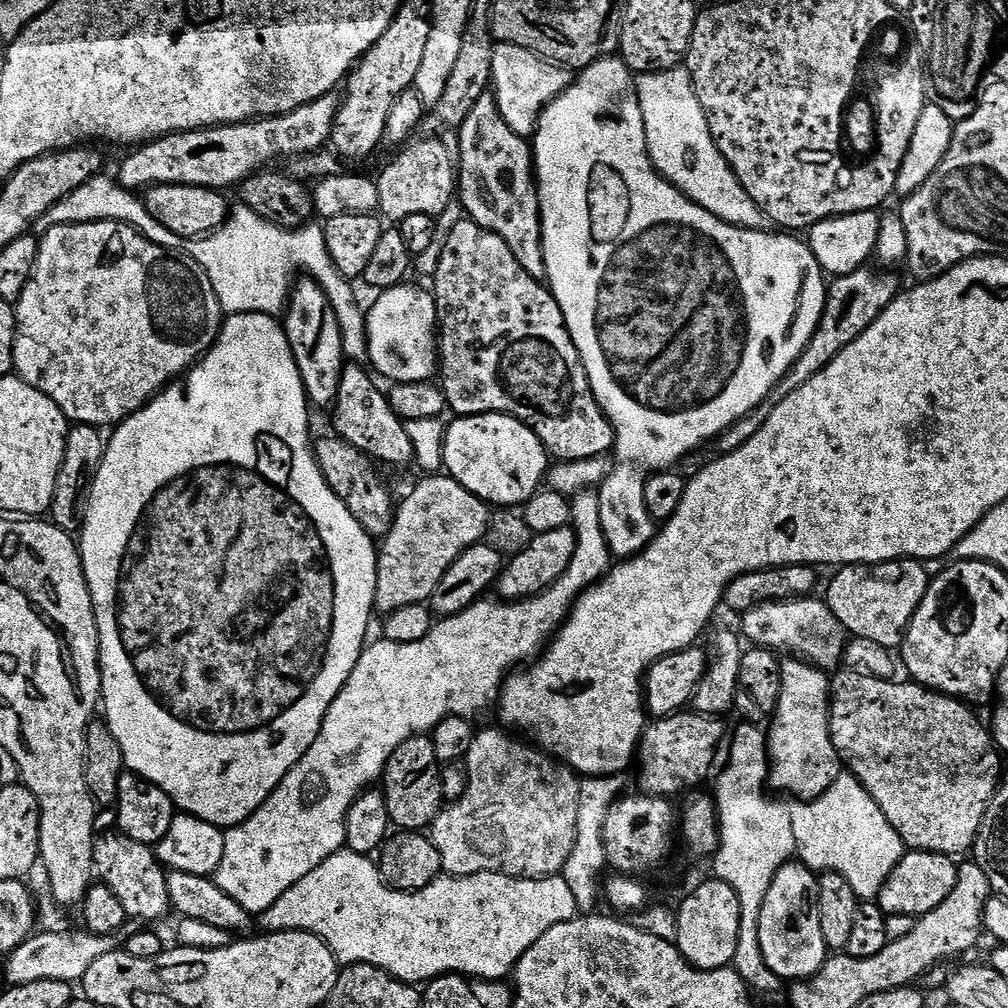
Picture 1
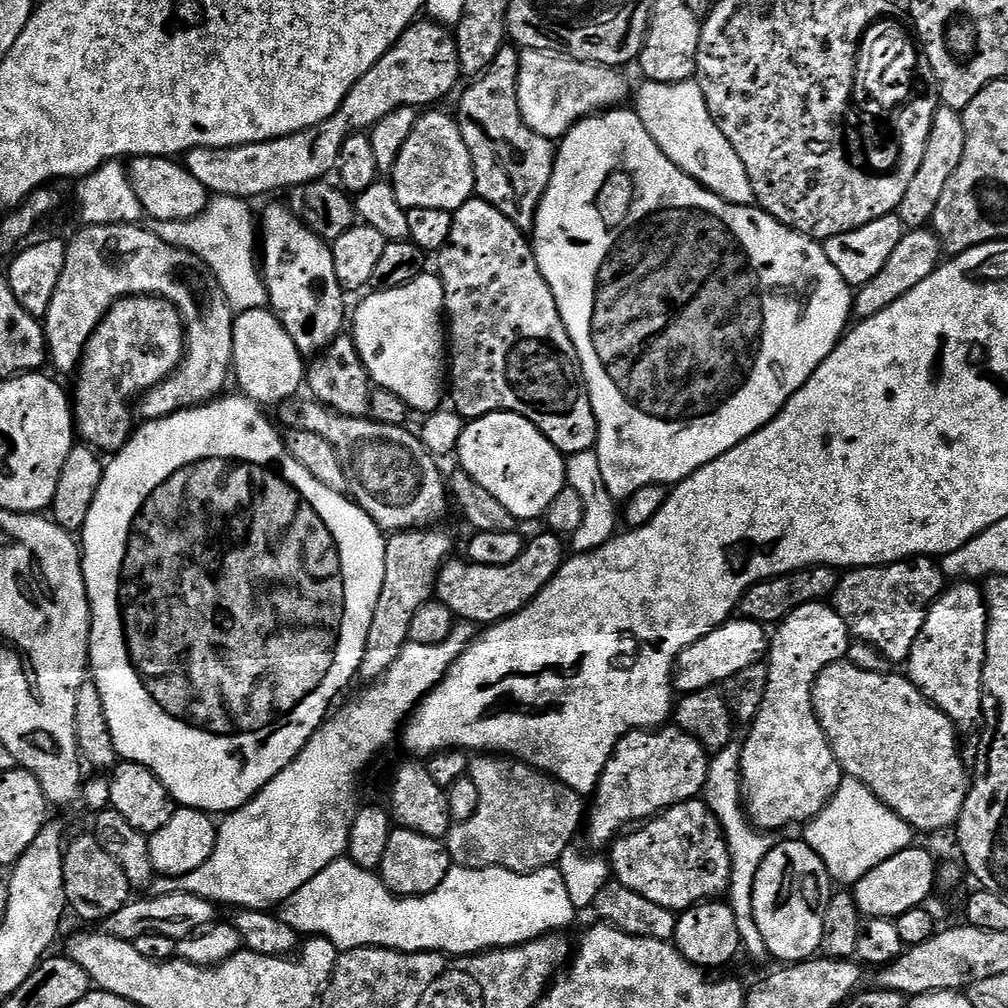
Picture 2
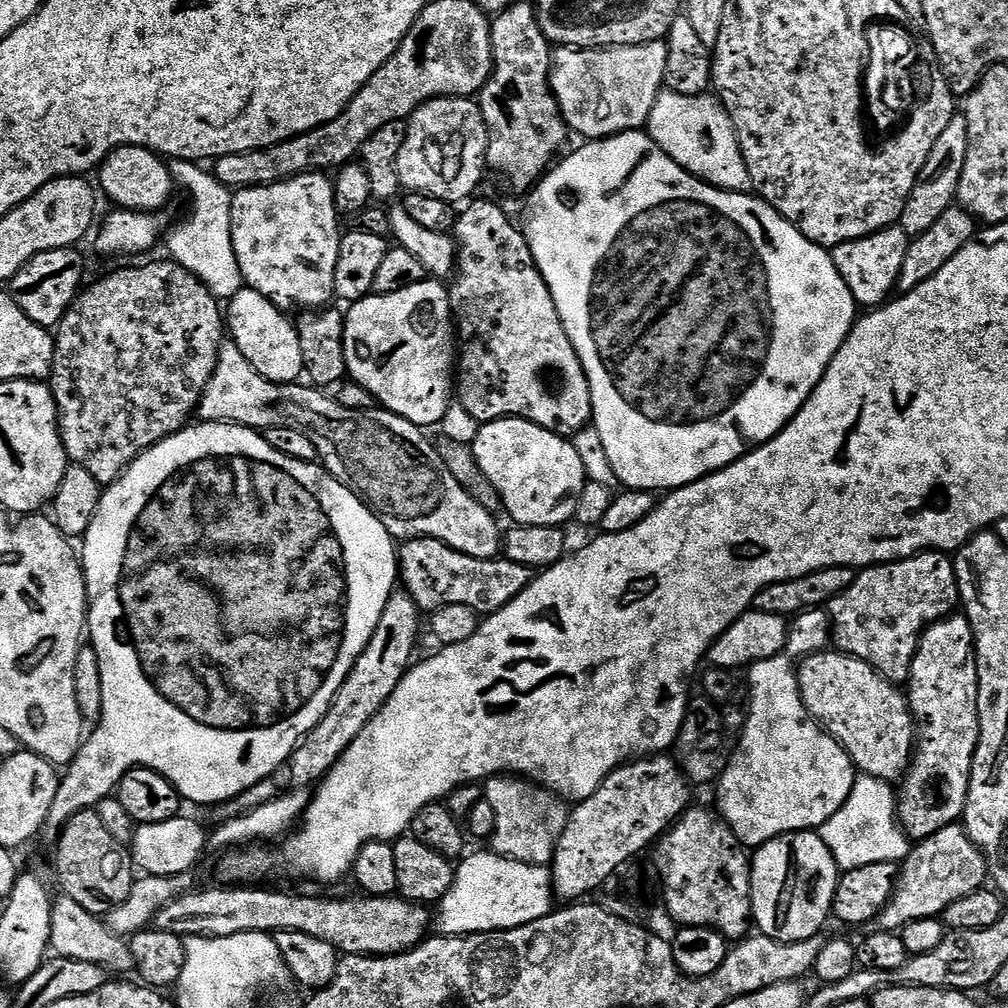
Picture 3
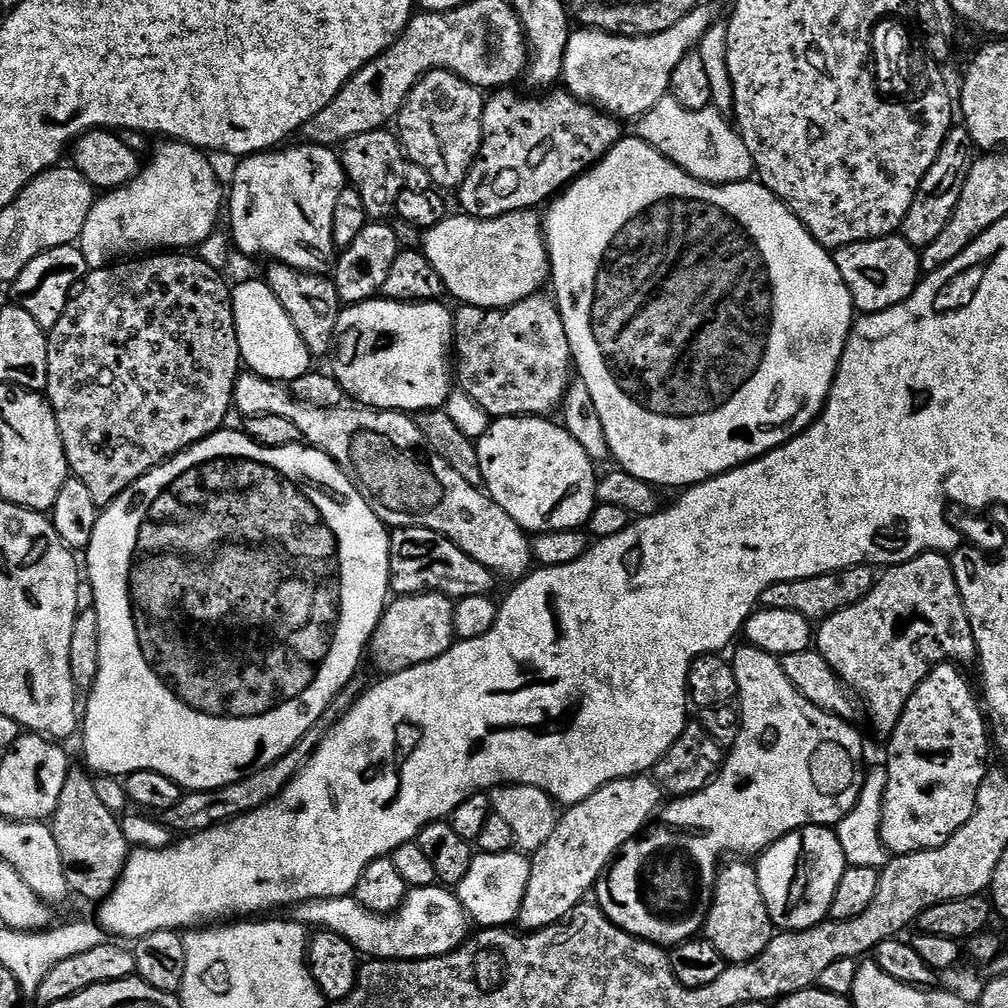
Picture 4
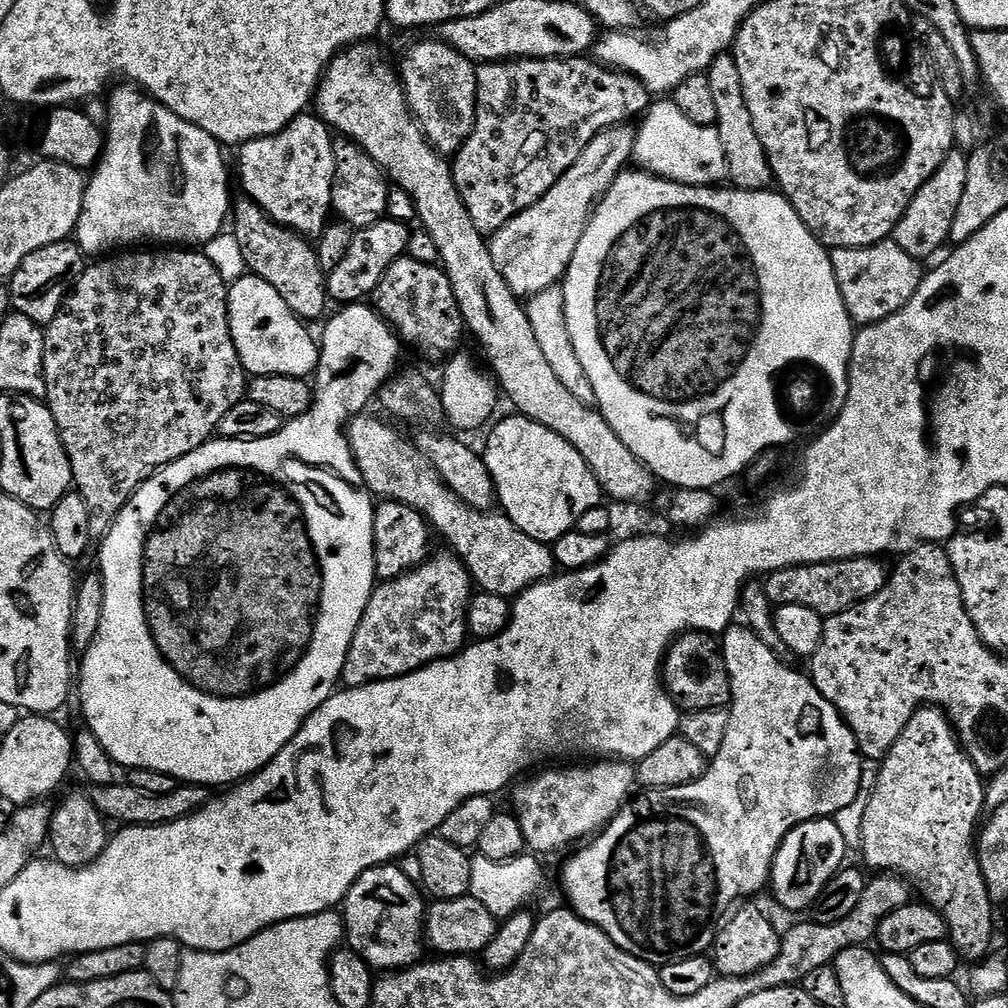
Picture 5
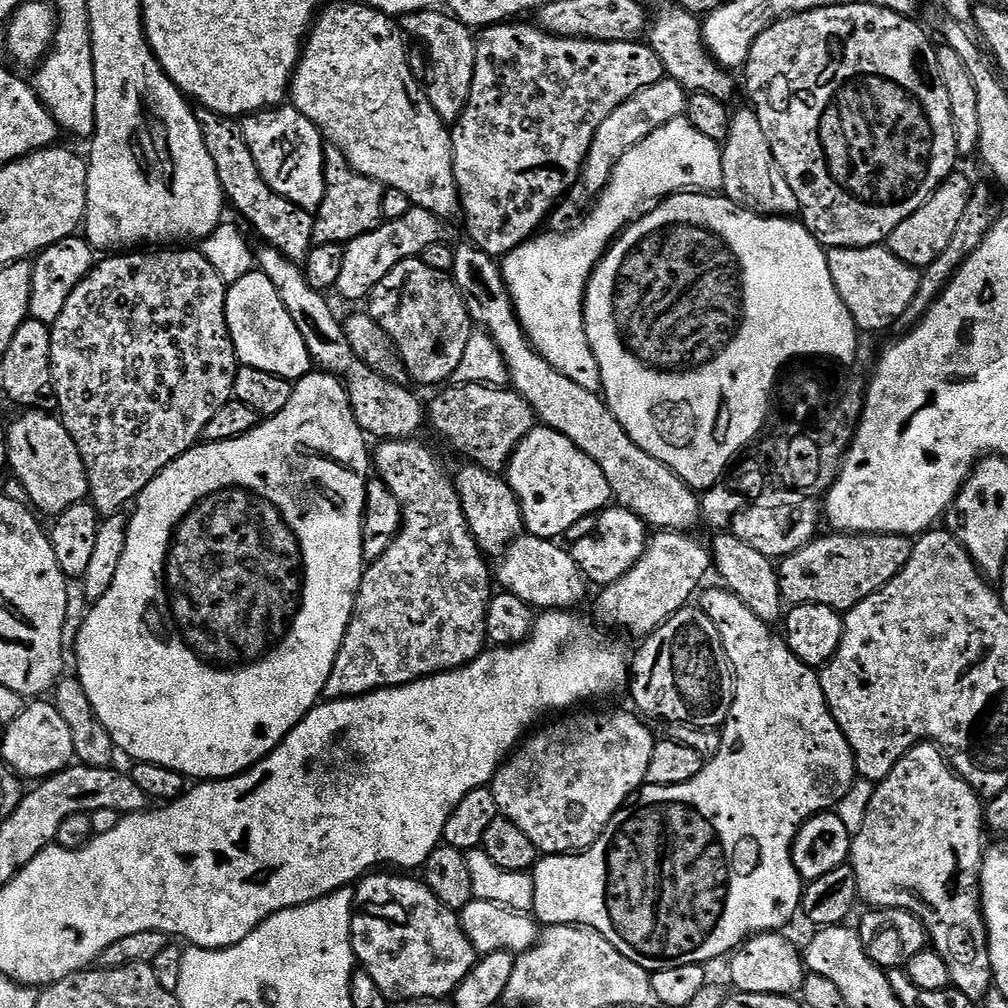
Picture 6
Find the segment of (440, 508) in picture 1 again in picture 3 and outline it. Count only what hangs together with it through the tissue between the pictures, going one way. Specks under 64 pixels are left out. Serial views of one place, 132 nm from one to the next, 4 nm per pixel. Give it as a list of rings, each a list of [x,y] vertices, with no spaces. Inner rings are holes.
[[[403,590],[393,591],[392,597],[382,610],[382,618],[378,618],[378,626],[370,638],[370,642],[362,650],[362,654],[354,662],[350,674],[338,686],[326,714],[296,745],[296,748],[262,782],[250,786],[242,794],[230,798],[221,804],[213,804],[207,809],[213,825],[219,826],[228,820],[244,816],[266,802],[274,802],[278,797],[289,792],[304,792],[320,783],[328,771],[336,764],[340,755],[348,748],[350,742],[362,732],[374,718],[374,714],[388,700],[390,694],[402,682],[404,673],[413,663],[412,651],[416,648],[416,635],[422,632],[422,610]],[[421,616],[421,620],[420,620]],[[309,787],[309,788],[308,788]]]

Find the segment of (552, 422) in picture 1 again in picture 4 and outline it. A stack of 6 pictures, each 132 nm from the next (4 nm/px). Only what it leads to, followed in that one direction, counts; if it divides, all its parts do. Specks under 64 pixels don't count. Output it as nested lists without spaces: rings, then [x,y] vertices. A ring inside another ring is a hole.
[[[535,294],[527,296],[522,300],[510,306],[499,310],[489,310],[487,308],[473,308],[471,306],[460,306],[454,312],[454,380],[458,383],[459,391],[462,391],[481,408],[487,412],[489,417],[499,418],[502,416],[542,416],[547,417],[548,412],[552,412],[561,407],[564,403],[564,395],[570,383],[570,377],[574,372],[574,361],[572,359],[572,347],[566,338],[566,326],[562,322],[560,309],[556,307],[555,299],[551,295]]]

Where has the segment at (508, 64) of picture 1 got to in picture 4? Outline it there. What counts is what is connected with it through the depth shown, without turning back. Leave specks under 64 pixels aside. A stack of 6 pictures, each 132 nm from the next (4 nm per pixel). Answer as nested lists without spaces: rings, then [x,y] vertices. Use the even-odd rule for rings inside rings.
[[[707,6],[694,9],[682,22],[674,22],[670,30],[653,36],[622,36],[615,32],[600,32],[581,27],[568,38],[564,55],[563,87],[572,96],[591,102],[595,107],[617,117],[645,116],[659,100],[668,95],[670,74],[682,62],[687,52],[699,45],[706,30],[714,23]]]

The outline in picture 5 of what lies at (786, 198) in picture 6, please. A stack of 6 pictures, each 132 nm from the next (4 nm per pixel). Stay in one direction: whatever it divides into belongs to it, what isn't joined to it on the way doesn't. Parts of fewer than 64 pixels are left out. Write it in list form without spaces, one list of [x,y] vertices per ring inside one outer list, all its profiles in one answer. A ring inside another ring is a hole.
[[[725,54],[716,57],[714,63],[708,67],[706,75],[718,105],[718,122],[715,130],[722,138],[722,150],[726,150],[731,183],[745,192],[771,189],[774,177],[768,161],[768,152],[762,146],[762,138],[758,138],[758,130],[754,130],[754,118],[750,118],[750,106],[746,106],[746,94],[742,90],[742,78],[738,75],[735,55]]]

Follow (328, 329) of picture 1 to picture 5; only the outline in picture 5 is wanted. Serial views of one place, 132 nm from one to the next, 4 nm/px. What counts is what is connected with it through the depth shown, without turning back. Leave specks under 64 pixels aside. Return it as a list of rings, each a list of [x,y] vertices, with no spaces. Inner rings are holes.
[[[305,114],[291,120],[278,134],[239,145],[240,178],[248,191],[245,192],[247,197],[271,220],[294,229],[301,236],[319,238],[334,212],[332,187],[336,181],[336,159],[333,139],[333,129],[319,115]]]

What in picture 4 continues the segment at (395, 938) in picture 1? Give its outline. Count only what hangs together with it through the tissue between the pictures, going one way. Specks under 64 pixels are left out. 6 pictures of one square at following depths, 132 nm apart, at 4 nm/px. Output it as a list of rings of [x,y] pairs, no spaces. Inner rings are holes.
[[[519,851],[502,854],[480,852],[473,855],[470,870],[458,886],[462,906],[468,911],[468,919],[473,925],[485,928],[503,928],[517,921],[522,898],[526,894],[526,882],[530,882],[530,860]]]

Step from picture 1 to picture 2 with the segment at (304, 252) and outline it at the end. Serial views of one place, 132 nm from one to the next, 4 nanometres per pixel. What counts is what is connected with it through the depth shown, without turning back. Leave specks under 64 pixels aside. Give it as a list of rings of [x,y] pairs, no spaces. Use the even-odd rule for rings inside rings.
[[[215,195],[201,215],[182,222],[151,221],[149,228],[167,244],[184,248],[195,254],[215,276],[226,294],[226,302],[233,313],[268,308],[268,291],[258,263],[258,224],[252,221],[249,201],[238,196]]]

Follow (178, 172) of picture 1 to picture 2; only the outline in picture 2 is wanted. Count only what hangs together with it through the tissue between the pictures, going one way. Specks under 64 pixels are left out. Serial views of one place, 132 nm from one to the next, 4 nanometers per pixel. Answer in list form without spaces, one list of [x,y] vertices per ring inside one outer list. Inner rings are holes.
[[[424,18],[419,22],[409,24],[408,29],[398,38],[398,42],[389,50],[346,94],[342,106],[330,117],[326,118],[318,126],[310,126],[301,132],[295,132],[289,136],[279,136],[277,140],[267,140],[261,144],[243,144],[237,148],[195,148],[186,153],[186,167],[202,186],[208,188],[209,193],[217,196],[238,196],[241,200],[251,201],[252,196],[268,196],[271,192],[291,190],[302,187],[306,183],[323,181],[327,172],[337,167],[340,162],[342,142],[346,138],[357,134],[367,133],[386,114],[390,114],[399,108],[423,109],[432,106],[435,100],[455,93],[456,76],[458,77],[458,61],[456,59],[456,37],[445,25]]]

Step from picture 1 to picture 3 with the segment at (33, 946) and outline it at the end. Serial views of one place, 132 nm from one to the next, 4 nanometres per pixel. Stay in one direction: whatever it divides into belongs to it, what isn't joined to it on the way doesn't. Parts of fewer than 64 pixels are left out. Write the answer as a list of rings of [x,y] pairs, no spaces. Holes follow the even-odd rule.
[[[204,888],[201,892],[196,891],[189,890],[184,895],[171,900],[166,906],[162,906],[162,910],[158,910],[154,919],[155,928],[166,930],[166,934],[174,934],[185,938],[189,936],[229,936],[230,934],[246,934],[247,932],[267,932],[269,934],[301,932],[302,934],[311,934],[313,938],[322,938],[322,942],[330,942],[330,946],[334,946],[337,953],[349,956],[396,956],[399,952],[406,952],[409,948],[415,948],[426,936],[424,927],[428,924],[428,916],[423,912],[425,909],[419,903],[412,903],[396,894],[390,896],[365,895],[360,898],[364,900],[327,900],[324,896],[295,896],[292,892],[275,892],[272,888]]]

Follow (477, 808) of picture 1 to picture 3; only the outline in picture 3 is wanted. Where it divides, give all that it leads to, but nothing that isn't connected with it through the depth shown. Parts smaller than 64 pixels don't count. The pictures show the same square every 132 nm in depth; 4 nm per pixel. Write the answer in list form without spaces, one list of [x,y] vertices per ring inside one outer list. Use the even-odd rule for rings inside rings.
[[[512,774],[491,777],[482,789],[483,799],[488,800],[490,810],[494,810],[491,851],[497,856],[505,856],[523,864],[551,865],[556,844],[568,821],[569,805],[547,788]]]

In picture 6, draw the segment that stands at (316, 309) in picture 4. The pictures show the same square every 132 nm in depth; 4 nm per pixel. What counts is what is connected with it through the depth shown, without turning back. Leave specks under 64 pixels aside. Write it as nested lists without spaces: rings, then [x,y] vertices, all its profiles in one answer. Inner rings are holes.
[[[209,111],[203,115],[199,117],[200,129],[204,132],[206,150],[210,150],[210,158],[214,158],[227,203],[231,207],[233,204],[248,219],[249,226],[264,239],[263,243],[267,247],[278,250],[291,260],[304,261],[314,243],[313,213],[270,190],[258,170],[258,162],[254,162],[254,154],[250,154],[250,146],[246,146],[244,129],[239,119],[217,116],[215,112]]]

